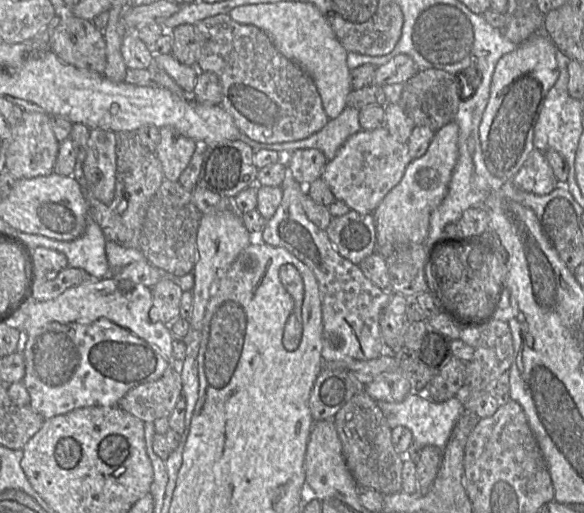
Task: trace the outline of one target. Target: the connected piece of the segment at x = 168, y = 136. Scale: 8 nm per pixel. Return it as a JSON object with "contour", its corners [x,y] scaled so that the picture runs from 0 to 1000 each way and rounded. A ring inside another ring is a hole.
{"contour":[[[288,246],[272,250],[276,273],[265,302],[277,322],[281,347],[295,355],[305,349],[336,296],[337,277]]]}

